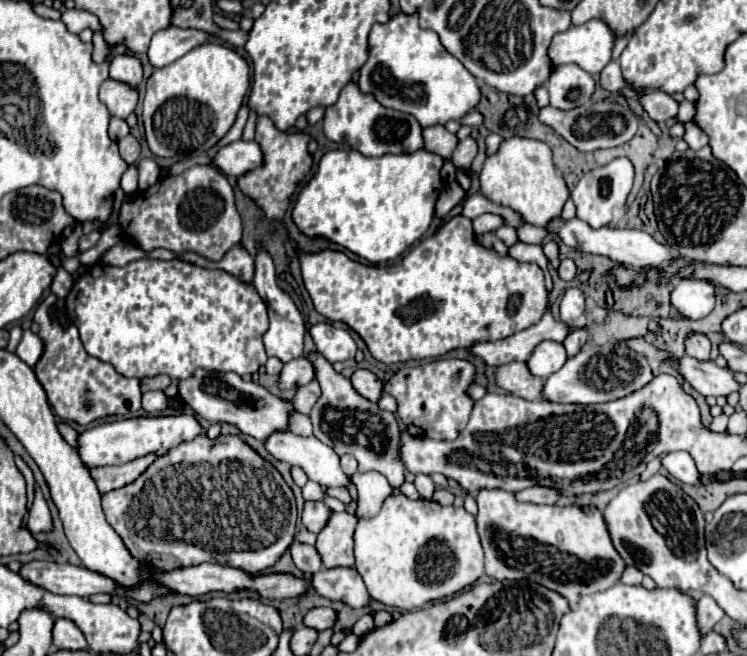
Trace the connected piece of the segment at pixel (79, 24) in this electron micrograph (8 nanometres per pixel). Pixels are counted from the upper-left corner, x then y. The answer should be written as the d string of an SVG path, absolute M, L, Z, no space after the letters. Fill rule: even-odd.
M66 9L66 11L62 11L60 21L66 25L66 29L70 33L82 33L84 29L102 31L100 23L96 21L96 15L90 13L90 11L82 11L82 9Z

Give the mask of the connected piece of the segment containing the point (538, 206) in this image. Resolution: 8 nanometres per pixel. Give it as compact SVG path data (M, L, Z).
M524 137L504 139L496 153L488 155L480 169L480 191L496 205L504 205L520 213L530 225L544 227L552 217L562 213L564 201L570 197L564 177L552 163L552 151L546 143Z

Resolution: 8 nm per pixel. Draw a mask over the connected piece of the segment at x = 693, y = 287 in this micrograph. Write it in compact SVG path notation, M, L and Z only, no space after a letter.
M680 281L670 293L670 305L686 319L706 317L716 303L714 287L706 281Z

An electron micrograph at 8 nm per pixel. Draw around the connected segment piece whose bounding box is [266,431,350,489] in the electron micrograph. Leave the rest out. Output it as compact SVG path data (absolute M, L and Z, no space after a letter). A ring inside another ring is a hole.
M276 433L266 441L266 449L290 465L304 469L308 479L316 481L322 489L344 487L348 489L350 477L342 471L338 455L332 447L324 445L316 437L298 437L294 433Z

